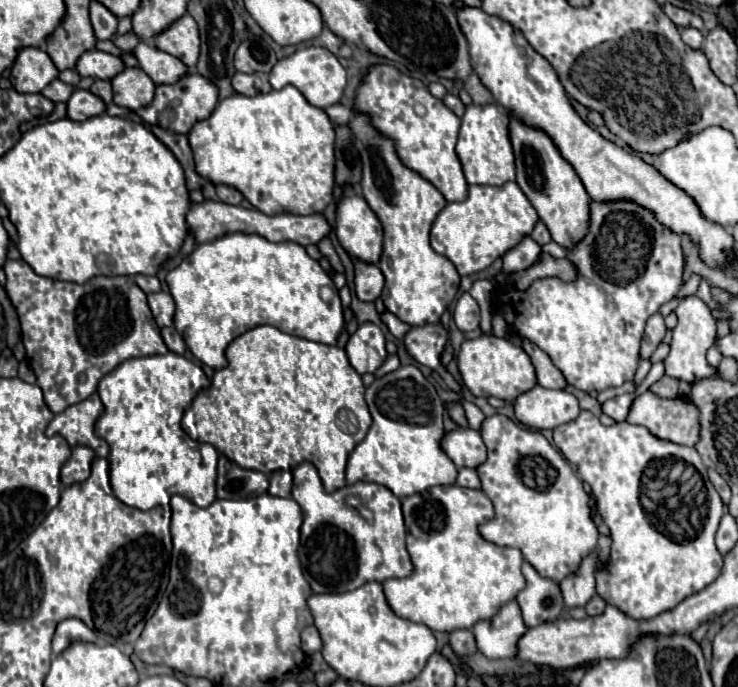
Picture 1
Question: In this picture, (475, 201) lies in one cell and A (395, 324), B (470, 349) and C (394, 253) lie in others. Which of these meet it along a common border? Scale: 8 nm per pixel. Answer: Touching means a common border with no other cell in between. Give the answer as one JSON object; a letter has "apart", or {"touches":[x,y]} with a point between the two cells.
{"A":"apart","B":"apart","C":{"touches":[438,252]}}

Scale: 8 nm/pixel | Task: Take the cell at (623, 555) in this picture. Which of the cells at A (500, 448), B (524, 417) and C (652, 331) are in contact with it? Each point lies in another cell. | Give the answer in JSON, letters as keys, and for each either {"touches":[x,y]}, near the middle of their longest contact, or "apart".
{"A":{"touches":[566,461]},"B":{"touches":[568,422]},"C":"apart"}

